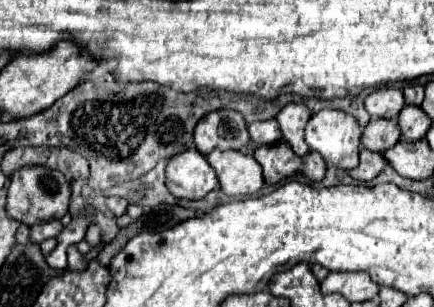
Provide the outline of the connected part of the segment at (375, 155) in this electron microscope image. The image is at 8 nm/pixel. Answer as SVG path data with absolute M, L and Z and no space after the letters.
M362 150L360 152L360 164L352 170L348 170L348 174L356 180L364 180L370 182L374 176L380 174L380 170L386 166L386 160L382 158L380 152L370 152L370 150Z

